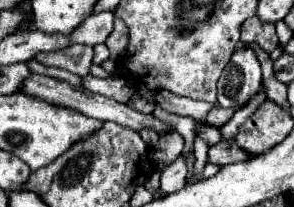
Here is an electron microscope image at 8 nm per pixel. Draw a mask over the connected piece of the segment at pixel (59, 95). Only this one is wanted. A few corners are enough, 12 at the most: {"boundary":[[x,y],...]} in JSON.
{"boundary":[[31,74],[21,92],[133,130],[173,130],[151,114],[59,78]]}

